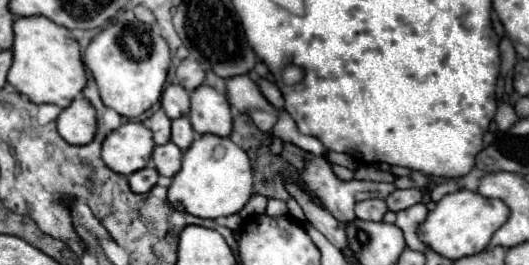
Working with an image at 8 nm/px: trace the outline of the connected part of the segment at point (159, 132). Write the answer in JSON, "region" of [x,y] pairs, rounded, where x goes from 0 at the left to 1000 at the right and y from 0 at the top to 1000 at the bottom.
{"region":[[[308,411],[293,419],[293,434],[274,457],[274,472],[289,494],[293,547],[308,547],[308,540],[316,540],[323,525],[323,449],[316,449]]]}

